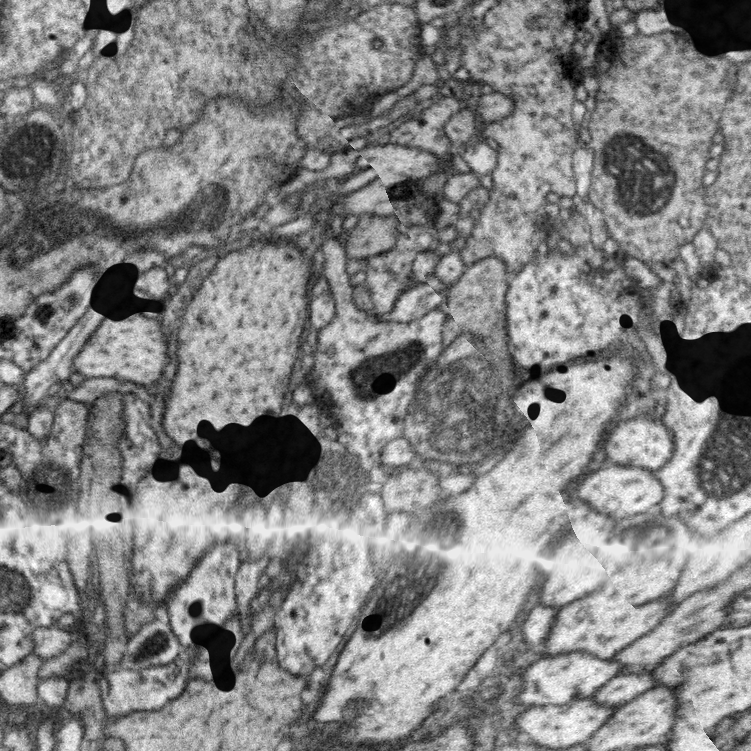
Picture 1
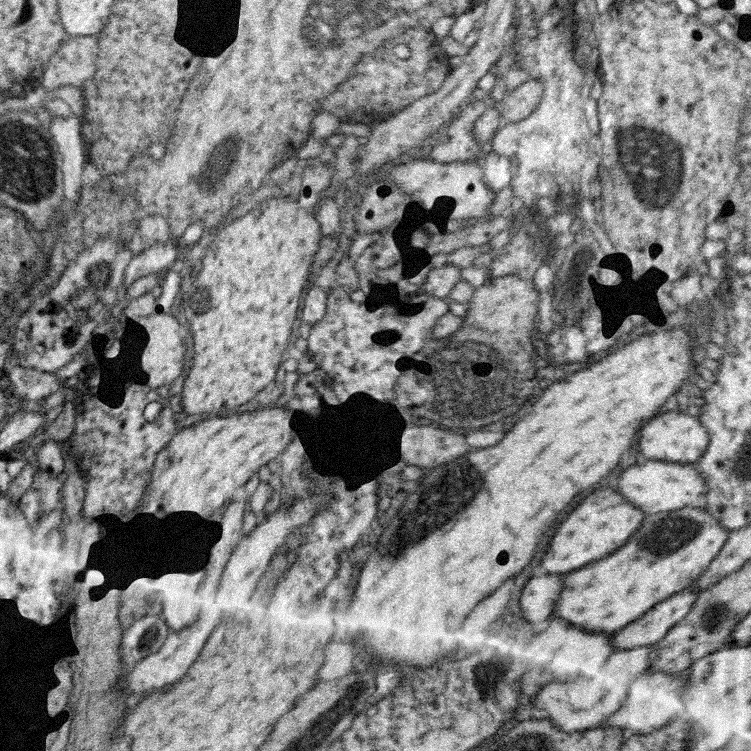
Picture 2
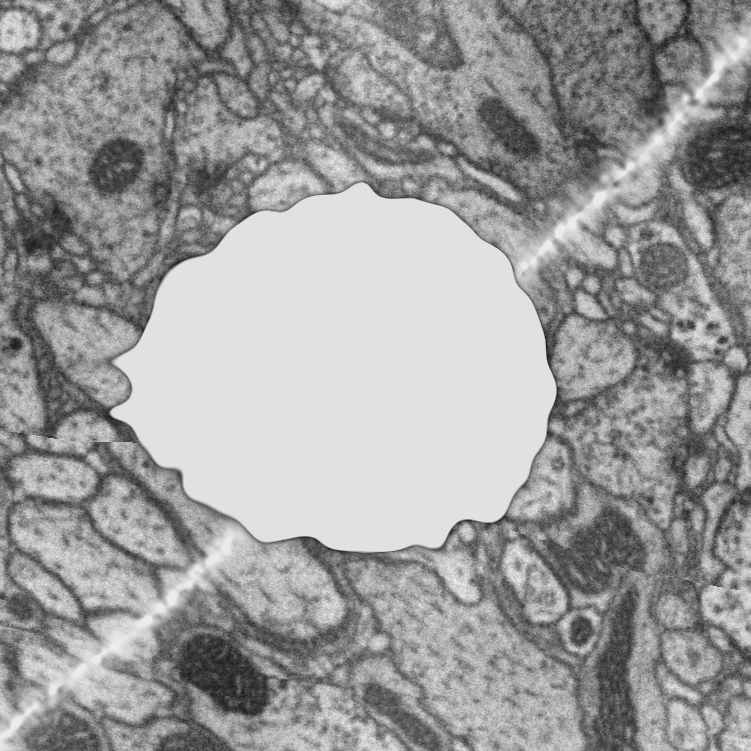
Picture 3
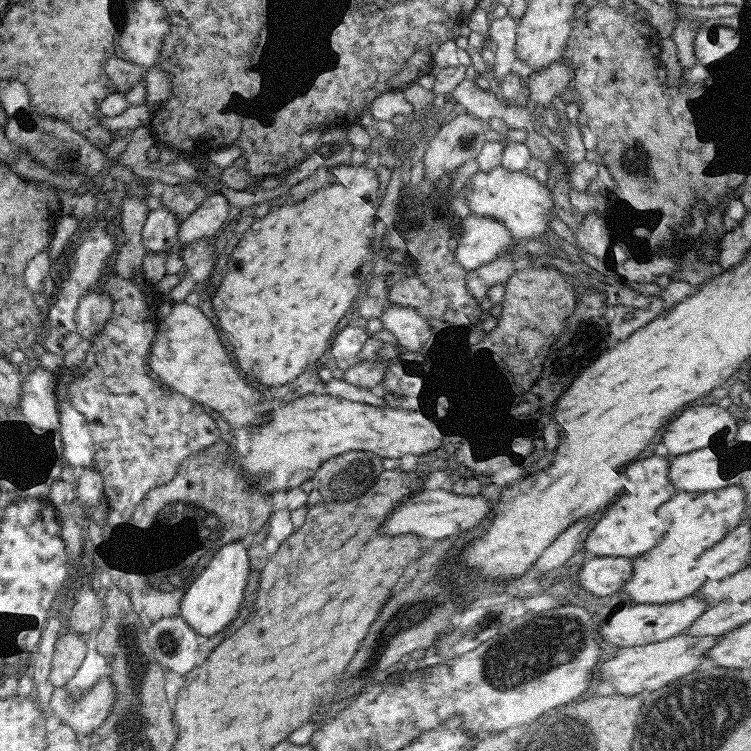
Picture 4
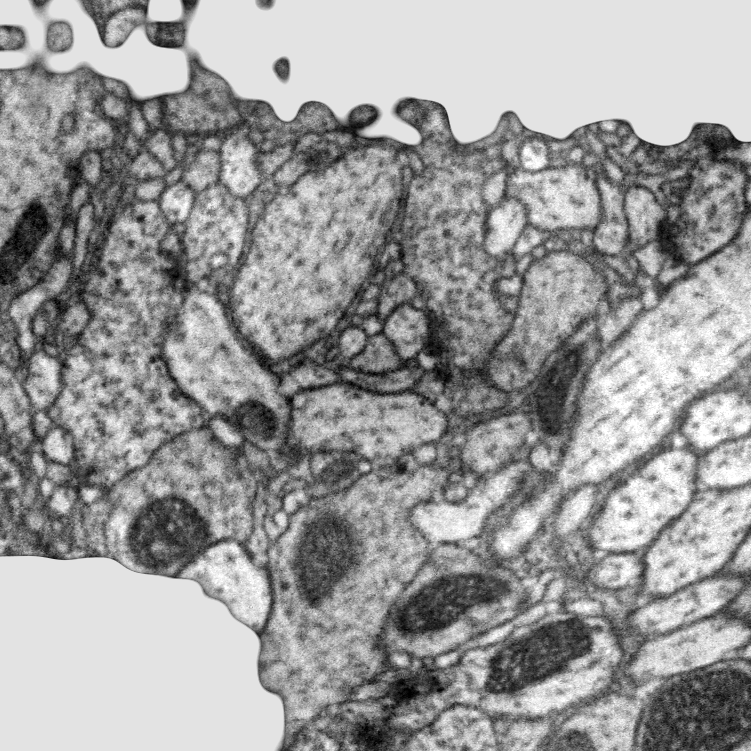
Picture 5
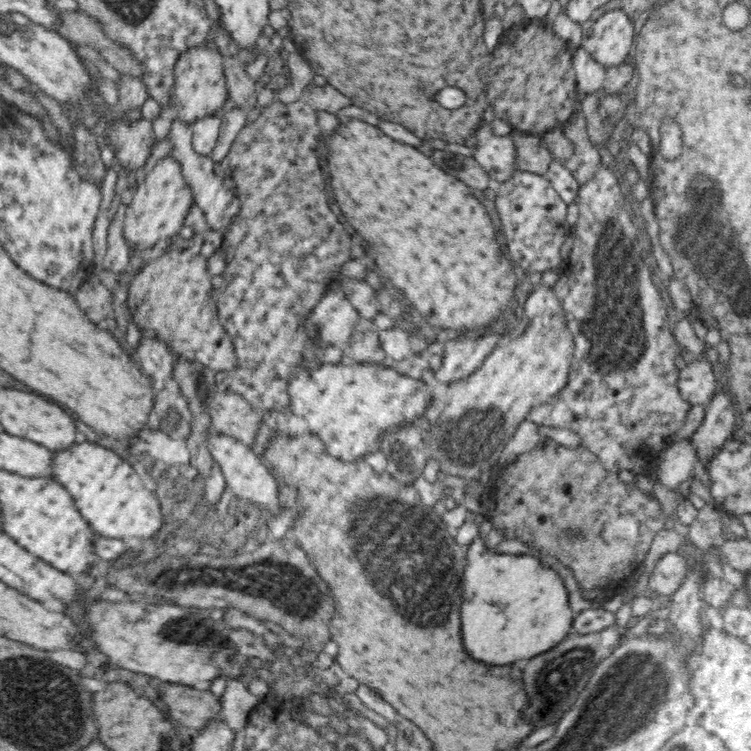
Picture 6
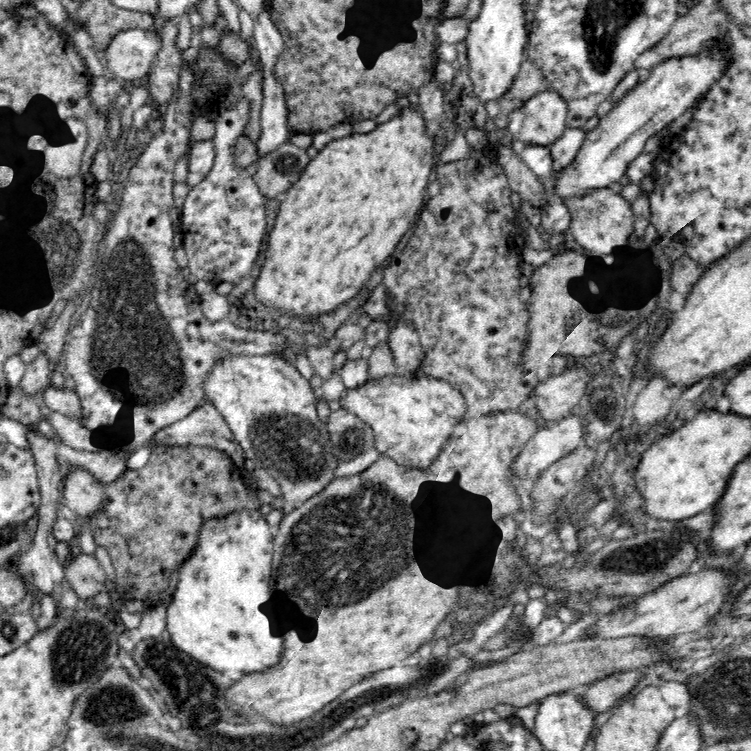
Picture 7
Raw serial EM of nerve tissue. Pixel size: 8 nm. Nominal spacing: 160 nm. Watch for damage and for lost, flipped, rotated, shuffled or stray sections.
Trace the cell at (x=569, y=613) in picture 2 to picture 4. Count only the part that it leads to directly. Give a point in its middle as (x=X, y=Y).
(x=691, y=522)

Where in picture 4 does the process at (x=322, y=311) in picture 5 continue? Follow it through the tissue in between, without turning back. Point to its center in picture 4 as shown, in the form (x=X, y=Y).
(x=288, y=282)

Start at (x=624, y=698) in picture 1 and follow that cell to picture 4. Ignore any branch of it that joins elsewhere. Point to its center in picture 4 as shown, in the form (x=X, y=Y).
(x=749, y=584)

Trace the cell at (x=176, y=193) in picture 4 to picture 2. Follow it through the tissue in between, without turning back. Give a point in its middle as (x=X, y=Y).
(x=152, y=230)

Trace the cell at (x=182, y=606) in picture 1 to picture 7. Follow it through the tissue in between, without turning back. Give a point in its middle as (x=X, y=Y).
(x=223, y=614)

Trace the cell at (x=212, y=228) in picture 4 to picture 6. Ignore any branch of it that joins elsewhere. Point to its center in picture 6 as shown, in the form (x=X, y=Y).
(x=497, y=155)

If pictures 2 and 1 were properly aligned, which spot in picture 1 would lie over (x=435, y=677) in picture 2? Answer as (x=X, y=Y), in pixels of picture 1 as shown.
(x=432, y=706)

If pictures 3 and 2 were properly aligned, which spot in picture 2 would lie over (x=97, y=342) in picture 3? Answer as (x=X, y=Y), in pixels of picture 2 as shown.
(x=675, y=335)

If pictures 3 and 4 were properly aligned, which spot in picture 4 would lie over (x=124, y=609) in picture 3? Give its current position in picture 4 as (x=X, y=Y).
(x=630, y=611)

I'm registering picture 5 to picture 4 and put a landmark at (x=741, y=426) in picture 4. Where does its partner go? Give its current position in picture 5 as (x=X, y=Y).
(x=741, y=428)

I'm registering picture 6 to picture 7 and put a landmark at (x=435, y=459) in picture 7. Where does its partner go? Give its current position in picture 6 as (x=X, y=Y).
(x=305, y=439)

